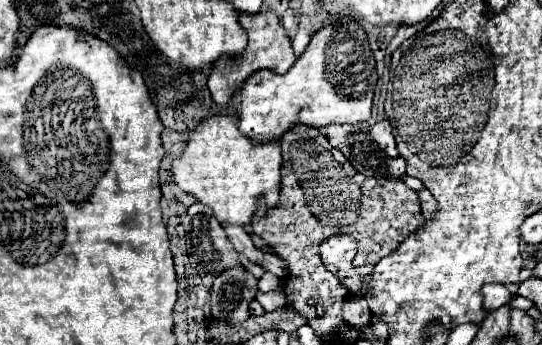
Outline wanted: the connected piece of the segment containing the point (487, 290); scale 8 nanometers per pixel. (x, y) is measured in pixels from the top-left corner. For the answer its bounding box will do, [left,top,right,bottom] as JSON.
[482,284,512,314]

